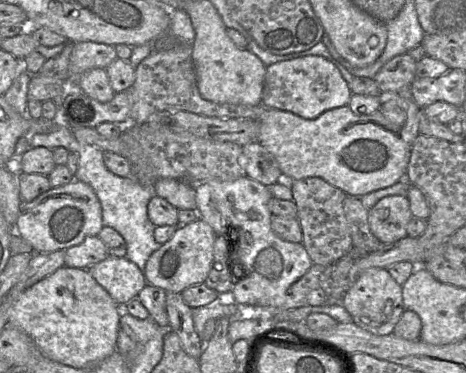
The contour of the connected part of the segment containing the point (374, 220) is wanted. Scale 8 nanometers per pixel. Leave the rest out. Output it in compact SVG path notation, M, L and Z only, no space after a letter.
M390 195L369 209L368 223L382 244L391 244L407 236L406 227L412 217L407 196Z

